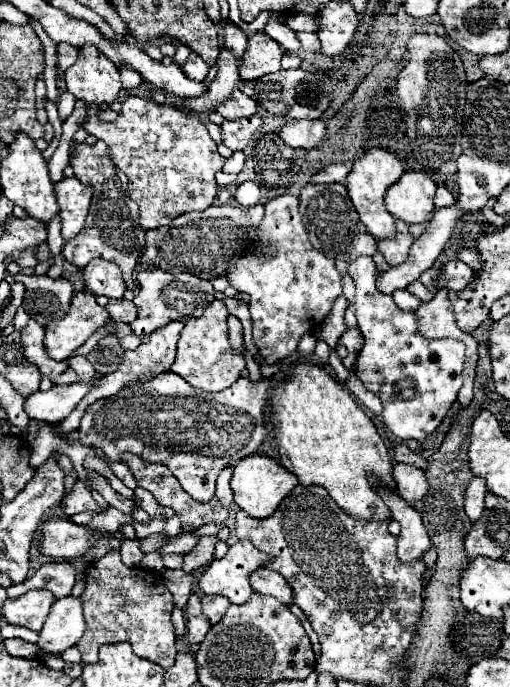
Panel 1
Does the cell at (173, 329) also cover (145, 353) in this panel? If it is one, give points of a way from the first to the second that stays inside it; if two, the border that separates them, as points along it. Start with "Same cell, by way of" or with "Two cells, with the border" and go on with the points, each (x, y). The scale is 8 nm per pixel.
Same cell, by way of (159, 334)

